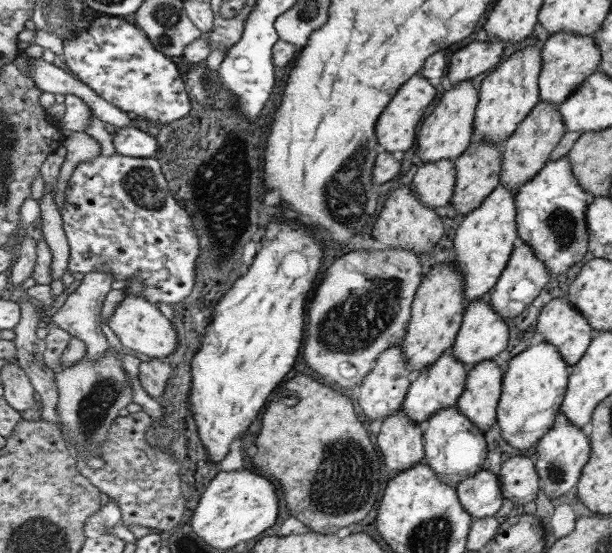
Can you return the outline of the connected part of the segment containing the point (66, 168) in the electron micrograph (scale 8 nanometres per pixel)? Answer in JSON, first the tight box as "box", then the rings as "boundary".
{"box":[54,131,100,208],"boundary":[[[63,131],[64,138],[61,145],[66,148],[66,156],[60,165],[59,175],[56,181],[56,193],[54,200],[56,208],[62,208],[62,197],[73,168],[82,161],[94,158],[99,155],[100,146],[85,132]]]}

